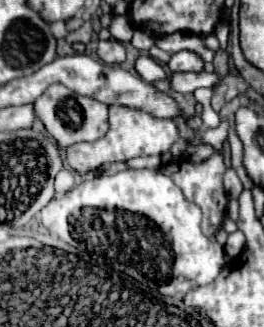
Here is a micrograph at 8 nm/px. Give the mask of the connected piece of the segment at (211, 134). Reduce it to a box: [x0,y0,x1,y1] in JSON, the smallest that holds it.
[193,121,229,149]

